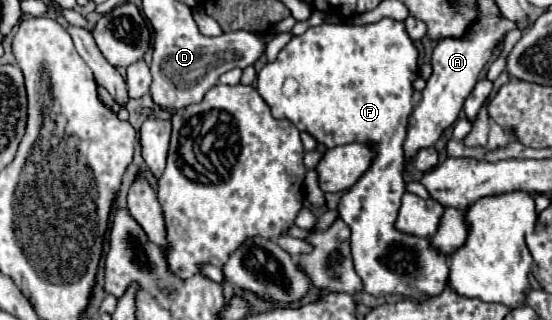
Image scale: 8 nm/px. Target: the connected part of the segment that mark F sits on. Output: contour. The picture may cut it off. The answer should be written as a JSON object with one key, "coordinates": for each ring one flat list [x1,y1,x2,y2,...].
{"coordinates":[[381,19,379,23,365,27,341,23,317,25,309,27,303,35,293,37,281,49,277,61,267,63,257,75,257,91,271,107,273,117,289,119,299,131,311,133,327,149,353,141,377,143,377,157,371,169,339,201,339,217,351,227,351,251,355,271,363,279,365,293,375,297,389,293,399,293,413,299,421,299,425,295,433,297,443,291,449,277,447,257,443,253,435,253,435,249,431,249,429,245,429,239,407,237,393,227,401,205,401,195,405,193,403,141,407,133,407,119,413,111,411,85,417,79,417,57,419,53,407,31,403,29,403,23,393,19]]}

